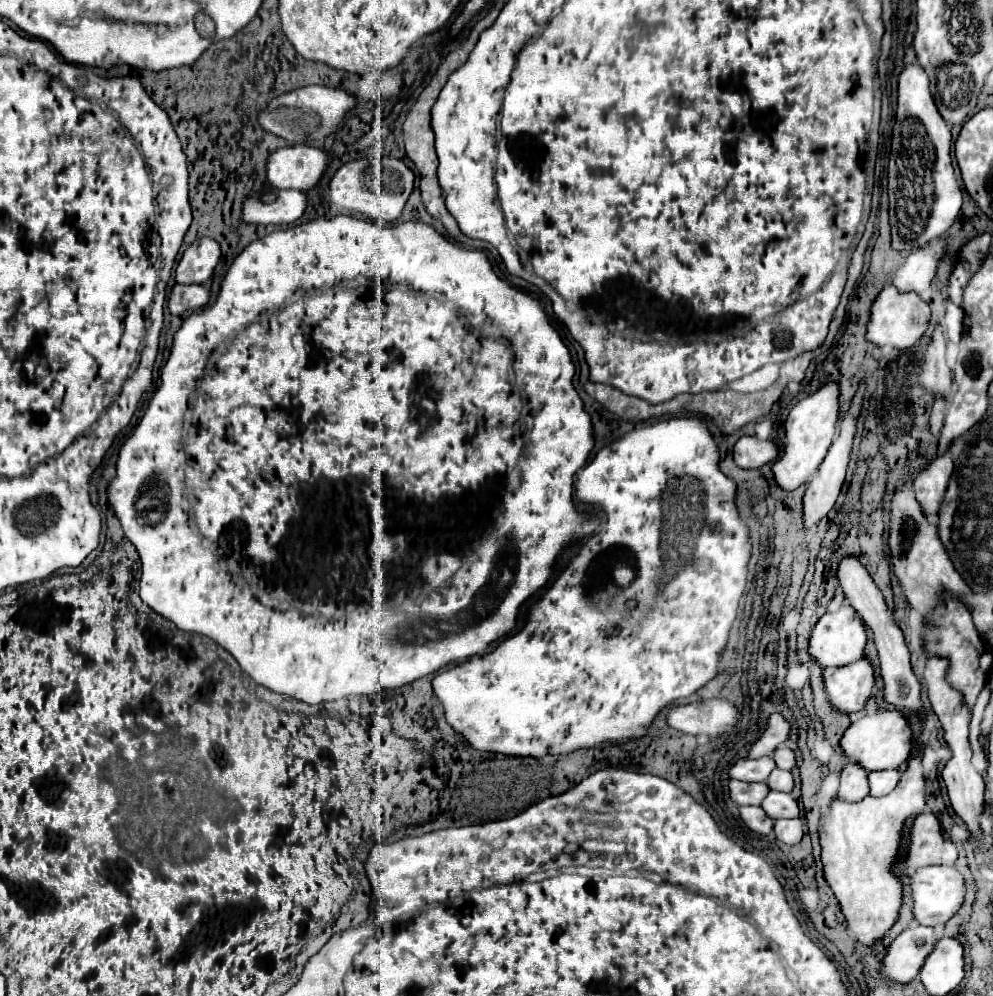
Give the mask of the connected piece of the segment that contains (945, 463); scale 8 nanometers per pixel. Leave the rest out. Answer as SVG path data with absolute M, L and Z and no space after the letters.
M948 454L936 456L914 480L914 494L918 504L922 506L922 512L928 520L936 520L940 512L940 504L944 500L944 492L948 488L950 476L952 476L954 464Z

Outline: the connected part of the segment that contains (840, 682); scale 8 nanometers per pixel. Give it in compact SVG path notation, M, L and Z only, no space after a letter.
M860 658L848 666L836 668L824 678L828 700L836 710L852 714L866 706L876 684L874 666L868 658Z

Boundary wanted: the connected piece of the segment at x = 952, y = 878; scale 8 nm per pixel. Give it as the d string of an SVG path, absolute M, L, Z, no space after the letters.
M926 866L910 876L912 900L914 900L914 922L924 926L944 926L962 906L966 896L966 882L962 874L952 866Z

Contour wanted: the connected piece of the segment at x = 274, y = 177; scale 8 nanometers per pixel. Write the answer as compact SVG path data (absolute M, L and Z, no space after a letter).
M296 144L276 150L268 158L268 180L274 188L312 190L332 162L332 154L308 144Z

